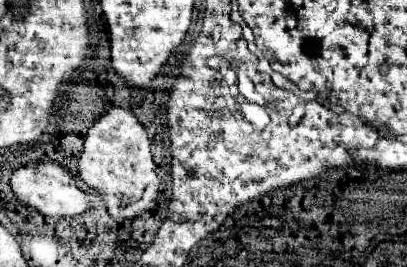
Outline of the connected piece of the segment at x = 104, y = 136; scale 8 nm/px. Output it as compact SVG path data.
M117 106L109 108L109 112L101 116L87 134L85 148L81 152L81 180L101 196L107 214L119 224L155 208L159 178L155 174L149 146L151 142L145 126L139 124L133 112Z

